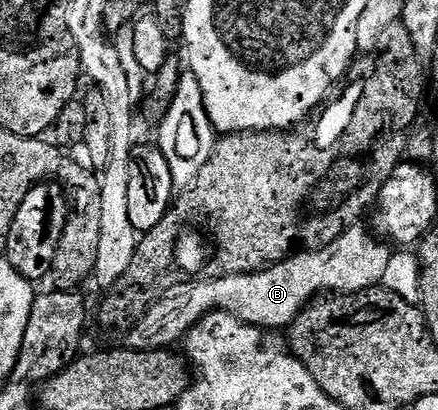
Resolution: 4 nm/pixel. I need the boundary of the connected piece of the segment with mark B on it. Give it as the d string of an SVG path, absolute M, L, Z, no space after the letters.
M361 224L352 226L343 236L321 250L294 253L285 261L256 270L254 274L194 282L174 290L159 299L128 331L128 349L164 350L172 347L184 339L200 318L212 314L214 310L224 310L248 326L288 328L318 296L330 292L338 295L359 294L362 290L380 287L384 283L392 251L386 243L377 243L378 239L372 233L369 235L363 227Z

